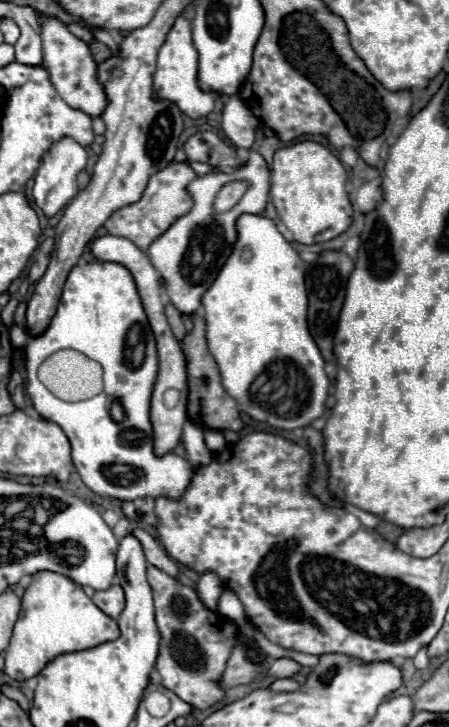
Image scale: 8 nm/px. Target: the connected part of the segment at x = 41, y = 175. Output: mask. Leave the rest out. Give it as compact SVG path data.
M64 136L58 142L54 142L42 156L40 166L36 170L34 176L34 188L32 188L32 196L36 206L40 206L44 210L44 214L50 218L54 216L58 210L62 210L76 194L78 194L78 184L76 184L76 176L80 170L84 170L88 160L86 148L80 146L74 138Z

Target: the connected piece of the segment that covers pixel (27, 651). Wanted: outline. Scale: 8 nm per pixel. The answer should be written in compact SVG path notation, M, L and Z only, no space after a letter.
M42 570L32 574L30 586L24 590L22 612L6 650L4 672L14 680L28 680L40 674L42 668L60 654L88 650L118 636L118 624L106 616L76 582L64 574Z

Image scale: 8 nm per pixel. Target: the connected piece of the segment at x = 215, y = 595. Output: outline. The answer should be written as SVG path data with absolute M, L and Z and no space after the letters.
M204 572L200 576L200 580L198 580L198 596L210 610L216 610L222 590L224 590L224 584L214 572Z

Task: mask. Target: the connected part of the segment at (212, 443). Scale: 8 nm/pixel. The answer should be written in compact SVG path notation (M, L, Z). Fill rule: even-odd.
M204 432L204 438L206 438L206 446L212 452L220 452L222 448L226 448L226 440L224 440L222 432Z

